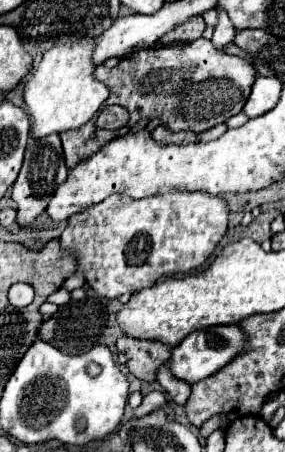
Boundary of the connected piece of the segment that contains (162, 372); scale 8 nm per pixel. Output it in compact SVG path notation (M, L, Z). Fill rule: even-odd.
M162 363L162 365L158 367L158 371L156 371L156 381L164 387L164 391L170 395L172 401L176 401L176 403L180 403L180 405L186 403L186 399L188 399L188 395L190 395L190 383L176 379L166 363Z

